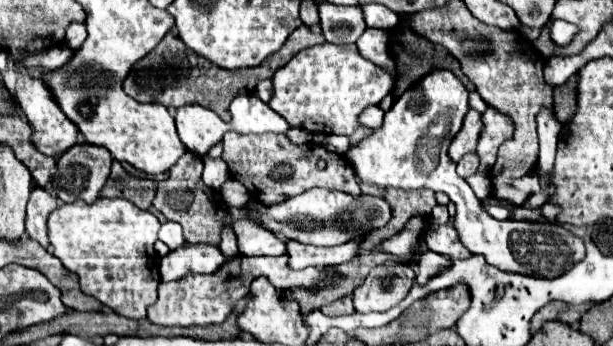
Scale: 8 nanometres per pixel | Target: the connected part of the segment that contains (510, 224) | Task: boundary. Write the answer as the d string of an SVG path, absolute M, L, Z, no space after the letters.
M433 70L433 82L421 94L421 106L413 106L413 94L403 94L395 100L393 108L385 114L381 128L373 130L371 136L351 146L345 157L352 164L359 182L377 188L401 188L417 190L431 188L445 192L456 206L453 226L469 252L483 254L489 264L517 274L557 278L565 274L573 264L585 258L585 246L581 238L567 232L557 222L519 222L519 220L495 220L475 198L471 186L457 176L455 162L447 150L455 134L463 126L463 118L469 110L469 92L461 80L449 70Z

